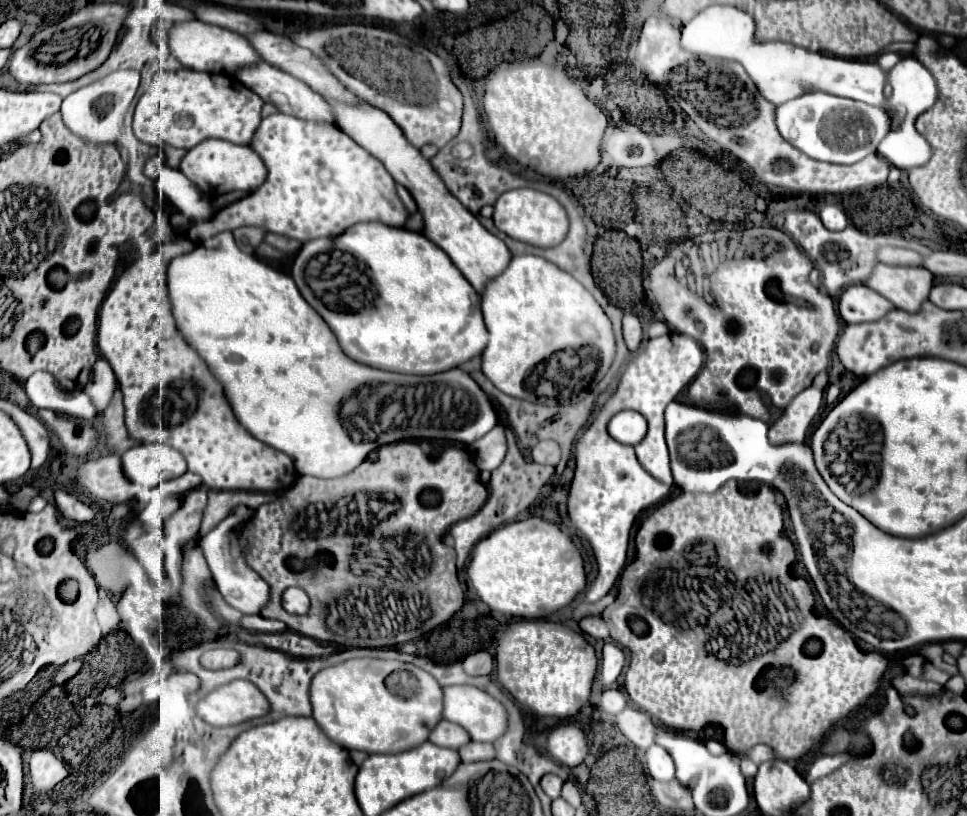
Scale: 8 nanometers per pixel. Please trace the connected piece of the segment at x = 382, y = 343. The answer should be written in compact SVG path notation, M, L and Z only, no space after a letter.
M357 223L357 225L349 227L339 237L323 237L323 239L307 241L301 247L301 251L293 263L291 275L293 275L301 295L305 297L305 301L327 321L329 329L335 333L341 349L343 349L343 353L363 365L377 367L383 371L395 371L395 373L429 375L429 373L441 373L445 369L459 367L461 363L469 361L471 357L477 357L487 345L487 329L485 329L485 323L481 317L479 293L465 281L465 277L461 277L461 271L455 265L451 265L451 261L449 261L449 257L445 257L443 249L437 249L437 245L433 245L423 233L415 233L415 231L409 231L403 227L387 227L383 223Z

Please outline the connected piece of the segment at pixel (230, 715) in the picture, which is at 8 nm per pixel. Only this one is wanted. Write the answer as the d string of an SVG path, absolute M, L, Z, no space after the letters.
M237 679L207 693L195 705L195 711L205 723L225 727L263 717L269 711L269 701L251 681Z

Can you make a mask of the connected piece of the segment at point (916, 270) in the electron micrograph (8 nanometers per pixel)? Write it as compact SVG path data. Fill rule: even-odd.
M877 263L865 285L889 299L897 309L917 313L921 303L929 297L933 275L929 277L925 267L893 267Z

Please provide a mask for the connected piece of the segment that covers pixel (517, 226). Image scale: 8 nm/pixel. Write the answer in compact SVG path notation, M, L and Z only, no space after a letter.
M513 189L513 191L503 193L495 203L493 221L497 229L501 229L503 233L509 233L509 237L535 245L535 247L559 245L565 239L567 229L569 229L567 213L561 207L561 203L555 197L535 191L535 189Z

